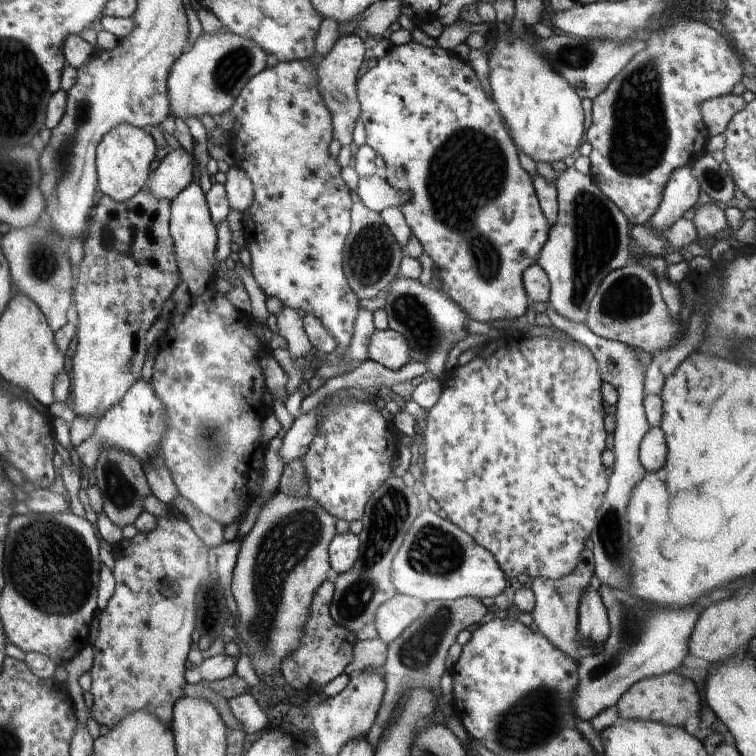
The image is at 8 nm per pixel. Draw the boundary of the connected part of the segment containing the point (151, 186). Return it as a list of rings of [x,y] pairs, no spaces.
[[[186,149],[173,150],[161,160],[156,172],[152,172],[146,189],[157,197],[171,201],[194,182],[195,165],[193,156]]]

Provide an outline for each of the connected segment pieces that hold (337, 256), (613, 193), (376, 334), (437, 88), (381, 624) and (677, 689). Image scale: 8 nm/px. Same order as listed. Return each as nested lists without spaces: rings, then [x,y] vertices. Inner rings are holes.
[[[302,59],[279,62],[274,68],[265,68],[256,76],[253,76],[240,91],[238,98],[231,106],[230,112],[238,121],[235,123],[237,127],[230,132],[227,145],[230,148],[230,156],[232,156],[234,164],[238,168],[245,170],[245,173],[248,174],[254,185],[253,203],[249,209],[245,210],[242,218],[246,234],[246,251],[249,254],[248,259],[251,263],[252,274],[258,286],[262,288],[267,297],[276,296],[284,306],[294,310],[302,308],[308,315],[313,314],[316,318],[319,318],[324,328],[335,338],[337,349],[343,351],[350,344],[353,326],[359,311],[357,296],[347,283],[342,266],[343,246],[351,229],[351,206],[353,202],[350,199],[350,189],[340,175],[342,167],[337,159],[333,159],[329,153],[329,144],[332,142],[332,123],[329,110],[324,104],[321,92],[317,89],[317,76],[314,70],[314,62],[312,60]]]
[[[690,14],[651,33],[643,49],[593,100],[592,120],[585,130],[586,140],[592,145],[589,175],[625,214],[630,226],[644,224],[661,203],[664,187],[673,172],[693,162],[706,150],[711,135],[704,124],[700,105],[704,101],[732,93],[732,88],[744,76],[743,63],[744,60],[728,38]]]
[[[376,329],[370,335],[369,358],[391,371],[397,371],[411,361],[410,346],[405,337],[394,329]]]
[[[409,42],[405,45],[392,47],[384,57],[377,60],[376,66],[356,81],[357,97],[361,108],[362,122],[366,131],[366,145],[368,145],[385,162],[383,177],[385,181],[398,193],[406,197],[401,206],[401,213],[405,216],[412,234],[422,244],[423,252],[432,258],[433,272],[441,281],[442,292],[453,300],[472,320],[480,322],[494,322],[494,320],[523,319],[528,309],[528,297],[523,285],[524,271],[537,264],[542,247],[548,240],[551,226],[542,212],[532,177],[522,169],[518,160],[515,142],[504,129],[498,110],[484,93],[474,69],[468,62],[460,60],[453,52],[442,47],[427,47]]]
[[[396,594],[385,600],[379,609],[376,609],[373,625],[378,637],[389,645],[402,631],[423,611],[425,603],[420,599]]]
[[[675,671],[667,675],[641,679],[626,691],[616,704],[622,720],[640,719],[656,721],[663,725],[682,727],[690,716],[696,716],[701,709],[701,695],[694,682]]]

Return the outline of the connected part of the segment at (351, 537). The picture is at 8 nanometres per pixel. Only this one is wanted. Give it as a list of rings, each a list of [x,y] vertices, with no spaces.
[[[350,531],[337,534],[329,544],[332,576],[348,572],[358,558],[359,539]]]

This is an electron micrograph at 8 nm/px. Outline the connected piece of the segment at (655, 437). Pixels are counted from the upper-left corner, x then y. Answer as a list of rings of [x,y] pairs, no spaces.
[[[650,427],[639,446],[639,457],[646,471],[656,472],[667,461],[667,444],[662,428]]]

